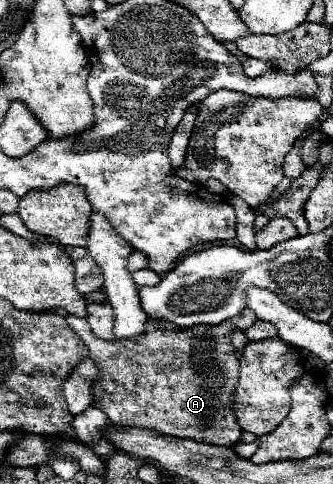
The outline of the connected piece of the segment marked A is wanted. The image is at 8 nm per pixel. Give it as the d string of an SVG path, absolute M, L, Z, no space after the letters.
M244 308L236 318L230 318L218 326L206 326L196 324L190 328L178 328L178 330L150 330L130 340L102 340L90 332L90 326L86 318L68 316L68 326L80 334L84 344L88 347L90 358L96 362L98 376L92 384L92 406L100 408L112 424L118 426L140 426L140 428L152 428L166 436L176 438L190 438L196 442L206 442L214 446L232 446L240 440L242 428L236 422L234 414L234 390L238 386L238 374L236 374L236 358L220 358L216 354L216 338L232 342L232 334L236 330L244 332L250 328L256 318L250 308Z

